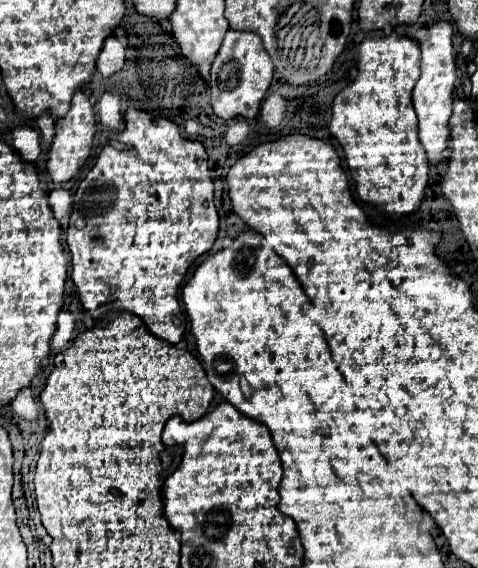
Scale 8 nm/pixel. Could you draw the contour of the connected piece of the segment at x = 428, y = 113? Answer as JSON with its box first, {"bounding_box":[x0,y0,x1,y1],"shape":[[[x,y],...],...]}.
{"bounding_box":[412,22,456,168],"shape":[[[436,22],[428,26],[430,38],[420,44],[422,50],[422,76],[412,92],[414,110],[418,114],[418,136],[424,146],[430,168],[436,168],[444,158],[442,152],[448,148],[450,138],[450,116],[452,116],[452,94],[456,90],[456,56],[452,46],[452,24]]]}

